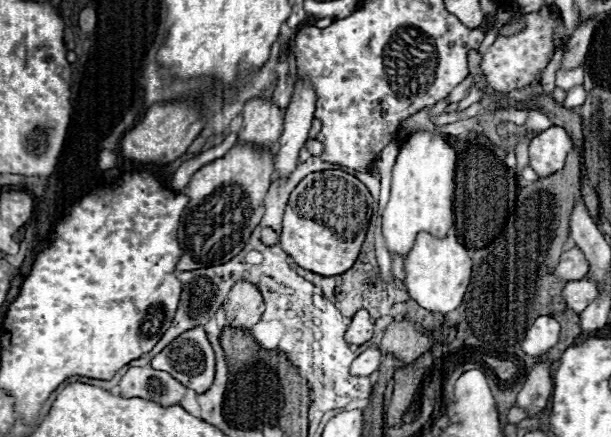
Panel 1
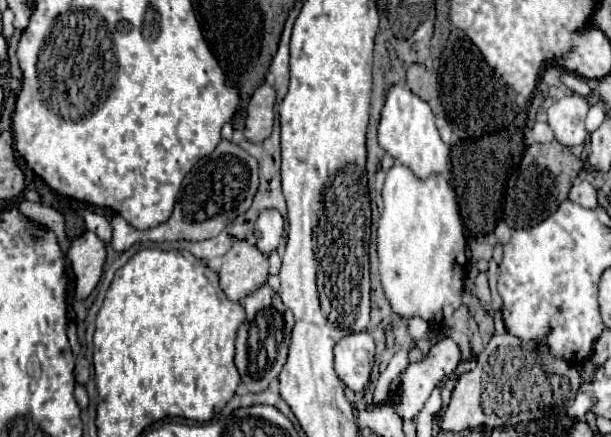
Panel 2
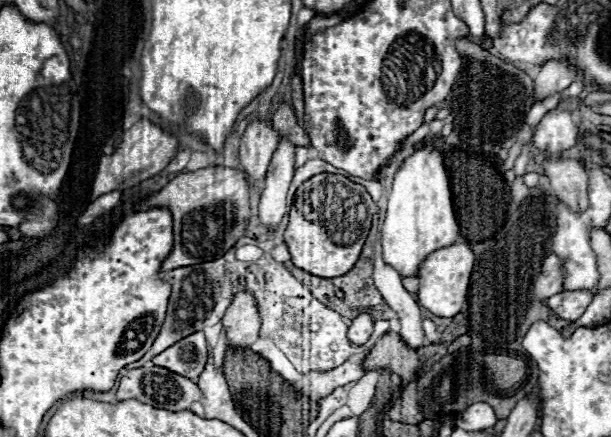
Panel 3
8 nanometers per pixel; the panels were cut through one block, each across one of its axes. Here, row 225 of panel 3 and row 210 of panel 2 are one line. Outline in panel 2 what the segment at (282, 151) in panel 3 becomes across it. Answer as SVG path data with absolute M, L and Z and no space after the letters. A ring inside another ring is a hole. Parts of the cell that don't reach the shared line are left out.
M276 208L262 210L256 224L254 224L254 236L256 236L256 246L260 248L262 254L270 254L272 250L278 248L282 236L284 236L284 218Z

